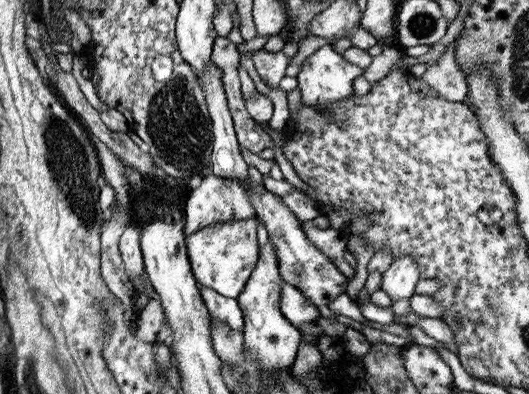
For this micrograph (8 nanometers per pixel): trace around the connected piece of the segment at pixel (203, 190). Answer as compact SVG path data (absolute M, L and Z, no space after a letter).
M207 174L199 188L189 192L183 216L187 222L187 236L197 234L199 230L203 230L205 226L217 224L217 222L229 222L231 218L251 218L255 214L255 208L249 202L247 196L247 186L243 182L237 180L229 180L229 178L219 178L213 174Z

